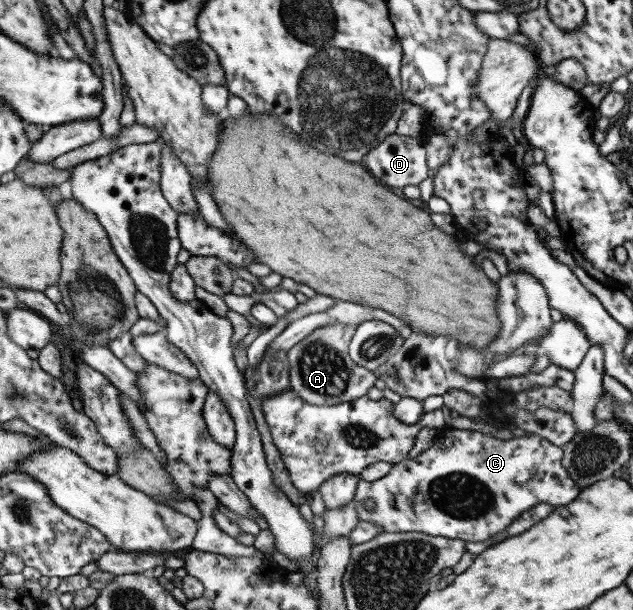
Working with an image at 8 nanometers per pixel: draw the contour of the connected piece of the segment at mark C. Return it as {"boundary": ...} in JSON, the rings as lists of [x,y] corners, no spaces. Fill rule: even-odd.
{"boundary":[[[445,426],[437,430],[434,444],[415,459],[403,460],[376,481],[358,482],[354,507],[360,520],[374,522],[384,532],[424,532],[426,535],[486,541],[506,528],[524,511],[538,503],[552,506],[568,505],[579,493],[576,482],[569,478],[563,465],[564,453],[560,446],[550,443],[538,434],[511,439],[498,439],[490,434],[470,429]],[[372,499],[374,507],[367,510],[366,501]]]}

